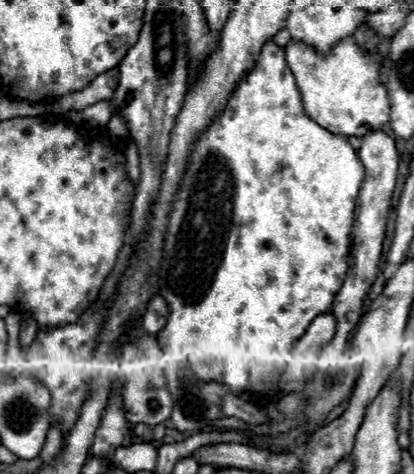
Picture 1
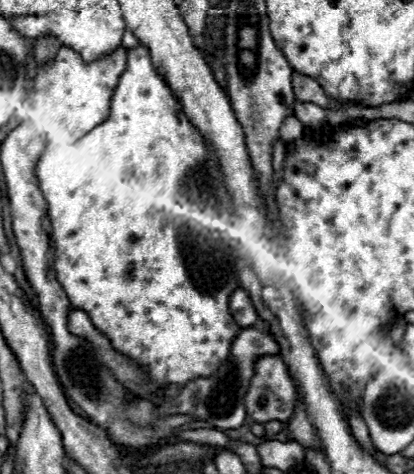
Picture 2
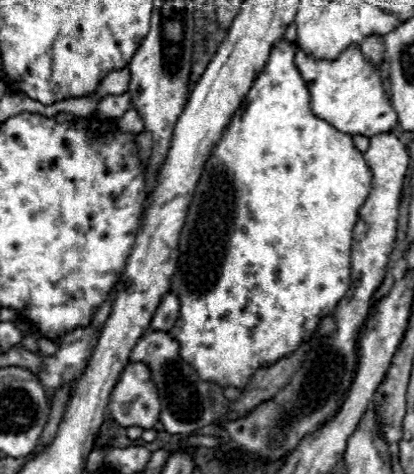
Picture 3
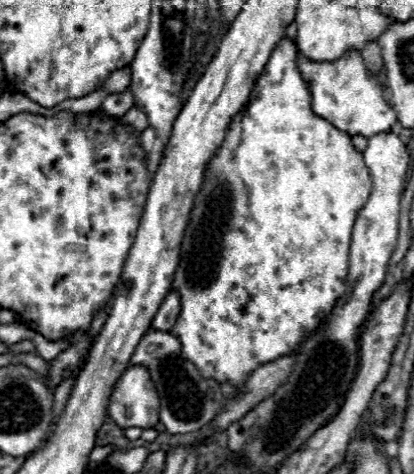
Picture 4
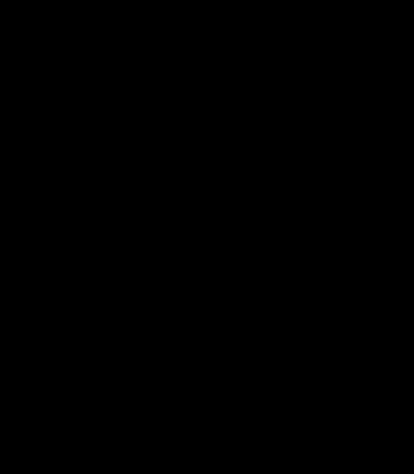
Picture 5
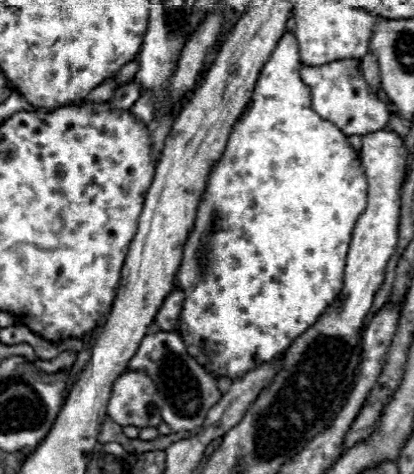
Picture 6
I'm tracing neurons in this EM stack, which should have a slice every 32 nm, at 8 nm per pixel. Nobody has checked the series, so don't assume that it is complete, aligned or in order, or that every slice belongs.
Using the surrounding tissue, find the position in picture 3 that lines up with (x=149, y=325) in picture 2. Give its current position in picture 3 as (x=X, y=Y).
(x=258, y=330)

